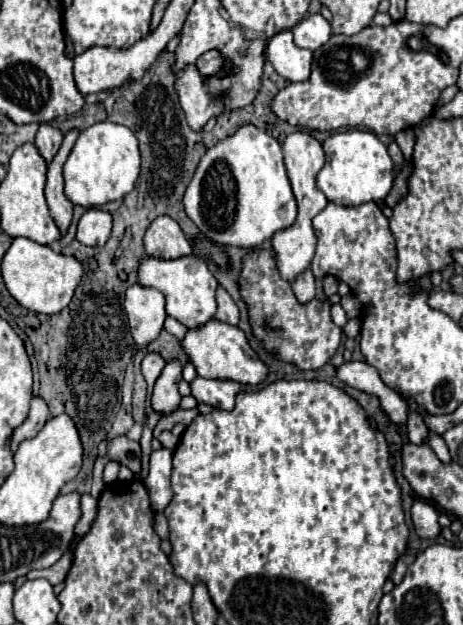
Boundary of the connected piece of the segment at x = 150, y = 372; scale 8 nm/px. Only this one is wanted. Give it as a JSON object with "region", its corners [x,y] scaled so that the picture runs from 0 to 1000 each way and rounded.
{"region":[[[317,566],[313,573],[309,573],[309,579],[305,579],[305,595],[309,595],[309,602],[317,605],[317,643],[315,643],[315,670],[322,662],[330,658],[326,651],[326,630],[330,624],[330,614],[335,614],[335,608],[348,602],[348,595],[352,595],[352,589],[356,589],[356,573],[352,570],[343,570],[343,566]]]}

